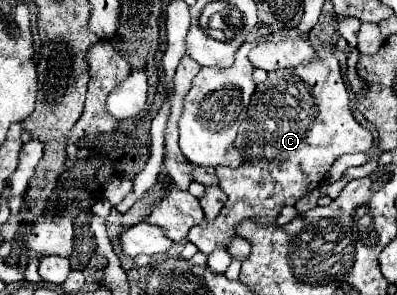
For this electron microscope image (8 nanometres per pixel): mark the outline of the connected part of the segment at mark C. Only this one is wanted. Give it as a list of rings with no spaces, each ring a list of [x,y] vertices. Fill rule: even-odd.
[[[325,43],[317,49],[317,59],[313,59],[311,63],[295,67],[291,71],[269,73],[267,81],[257,85],[255,95],[249,103],[247,119],[241,123],[235,139],[235,147],[243,155],[243,165],[239,169],[217,167],[217,175],[221,181],[219,187],[227,191],[229,201],[225,203],[223,211],[219,213],[219,219],[215,219],[213,225],[193,227],[187,239],[193,245],[197,245],[199,251],[203,251],[205,255],[211,255],[215,249],[229,247],[227,235],[231,237],[233,229],[239,223],[243,223],[245,219],[255,219],[257,223],[265,223],[265,225],[275,223],[275,217],[281,213],[285,205],[295,205],[301,197],[321,187],[325,173],[339,155],[367,151],[371,145],[373,145],[373,135],[363,125],[359,125],[353,119],[353,113],[349,111],[347,89],[343,83],[339,61],[335,59],[335,49],[333,45]]]

